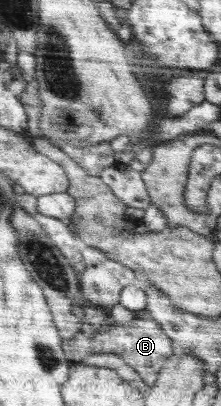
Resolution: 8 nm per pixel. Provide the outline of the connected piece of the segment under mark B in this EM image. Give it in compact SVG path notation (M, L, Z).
M146 309L134 313L134 321L128 324L114 322L107 331L98 331L95 335L85 334L79 331L69 341L62 340L62 348L67 359L72 364L80 363L84 358L97 353L116 353L127 364L130 365L139 377L148 385L155 385L158 373L163 369L165 360L174 354L175 349L171 347L172 339L169 339L162 327L150 316Z

